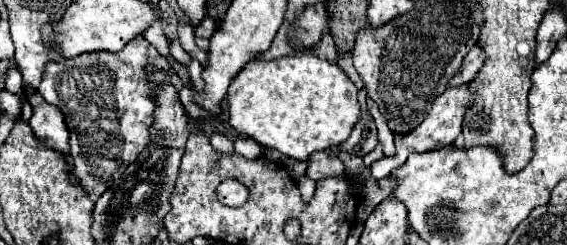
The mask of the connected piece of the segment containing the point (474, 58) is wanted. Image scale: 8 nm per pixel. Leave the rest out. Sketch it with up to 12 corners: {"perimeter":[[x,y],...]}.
{"perimeter":[[479,47],[467,53],[449,87],[461,87],[483,67]]}

